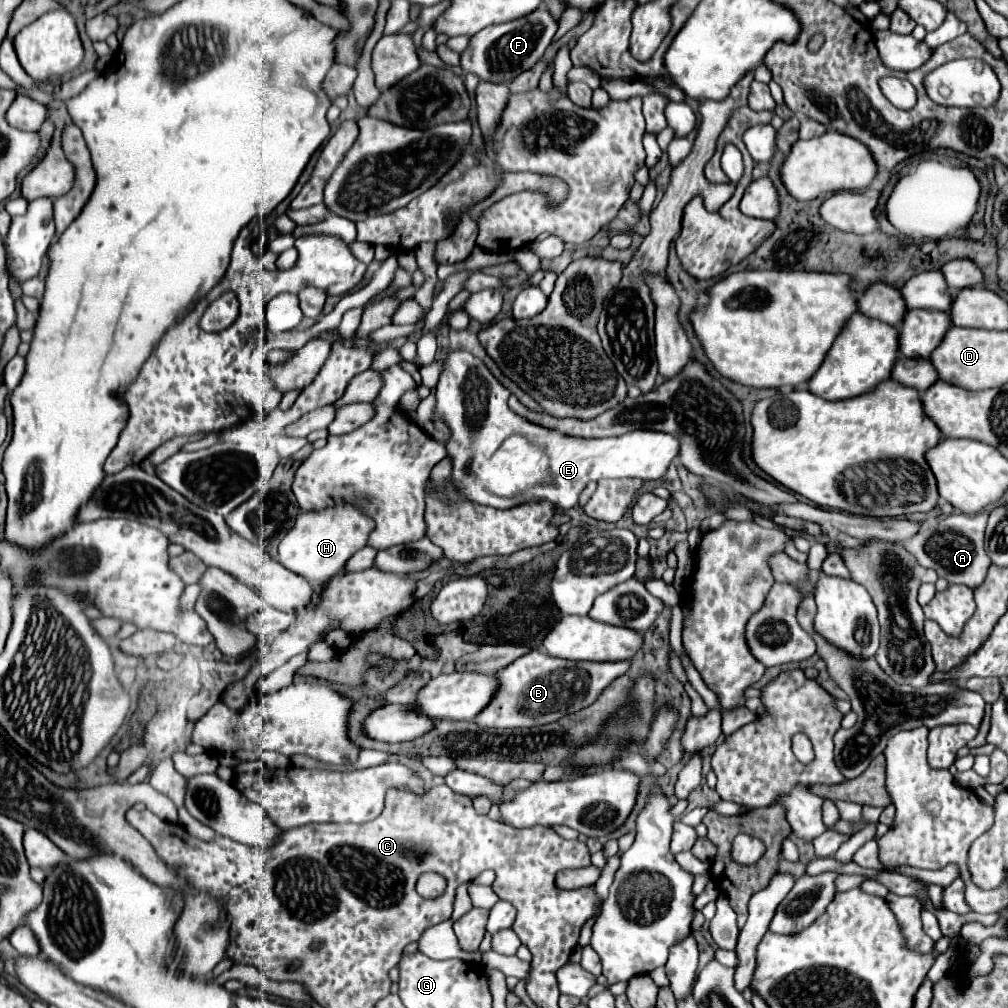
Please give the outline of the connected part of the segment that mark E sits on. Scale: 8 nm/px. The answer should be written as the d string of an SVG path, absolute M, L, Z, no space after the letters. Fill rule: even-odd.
M456 350L446 358L440 382L434 392L436 406L432 418L444 420L450 428L446 458L452 462L452 474L450 482L444 486L434 486L428 480L426 494L434 494L440 502L470 500L494 508L512 508L522 502L548 500L556 510L568 510L578 504L578 496L590 480L658 480L666 474L670 462L678 456L678 440L664 432L632 430L616 438L586 440L542 428L514 414L506 406L506 392L508 390L492 376L486 364L470 352ZM514 434L522 434L530 444L504 444L504 440ZM488 494L494 496L494 502L486 502ZM516 496L526 498L508 502Z

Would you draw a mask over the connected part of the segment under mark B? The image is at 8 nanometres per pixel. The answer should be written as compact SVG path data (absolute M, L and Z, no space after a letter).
M532 650L494 674L498 676L498 692L494 692L494 700L474 722L482 728L524 728L556 722L570 712L590 706L602 688L628 668L630 662L572 662Z

